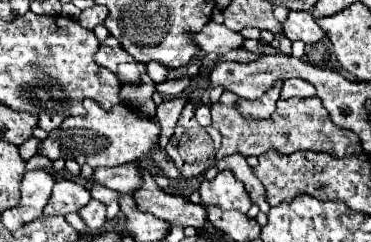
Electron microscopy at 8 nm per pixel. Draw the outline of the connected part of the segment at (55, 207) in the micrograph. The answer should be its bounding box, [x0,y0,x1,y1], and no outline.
[44,181,90,215]

